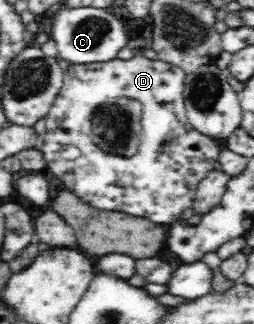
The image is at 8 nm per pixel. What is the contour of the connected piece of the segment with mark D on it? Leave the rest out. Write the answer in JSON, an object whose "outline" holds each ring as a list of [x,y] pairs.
{"outline":[[[134,54],[134,57],[128,61],[117,58],[113,61],[96,64],[70,66],[65,72],[64,86],[47,114],[46,131],[39,146],[40,151],[44,154],[47,168],[56,177],[62,179],[65,186],[72,189],[75,195],[82,197],[86,203],[90,203],[96,209],[108,209],[108,211],[120,211],[136,217],[146,217],[158,225],[170,224],[172,221],[180,219],[188,207],[193,207],[197,187],[204,176],[214,170],[219,158],[218,153],[220,153],[220,145],[216,143],[217,139],[198,131],[189,123],[184,99],[186,75],[177,65],[166,64],[159,60],[152,61],[138,54]]]}

